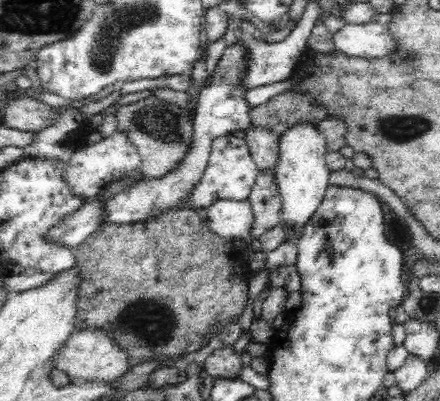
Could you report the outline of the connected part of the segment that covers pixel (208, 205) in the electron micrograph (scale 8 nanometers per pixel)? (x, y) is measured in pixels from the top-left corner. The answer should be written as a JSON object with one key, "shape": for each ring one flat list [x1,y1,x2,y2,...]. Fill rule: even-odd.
{"shape":[[232,133,218,136,218,138,214,138,212,146,210,146,210,156,207,160,207,167,203,175,187,198,184,201,179,201,179,204,174,207,149,213,149,216,141,222,148,222,148,220,154,220,154,218,158,218,158,216,164,216,164,213,177,210,202,209,205,211,211,209,216,202,222,200,248,200,258,170,259,168,256,166,250,154,244,138,237,138,233,136]]}

